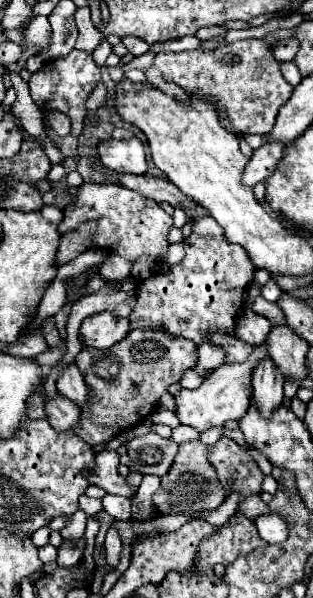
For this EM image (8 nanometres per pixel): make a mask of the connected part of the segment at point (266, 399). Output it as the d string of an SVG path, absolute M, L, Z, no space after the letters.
M265 355L265 359L261 359L253 369L253 401L257 401L257 409L263 417L269 417L271 411L283 403L283 381L285 377L277 367L273 367L269 355Z

